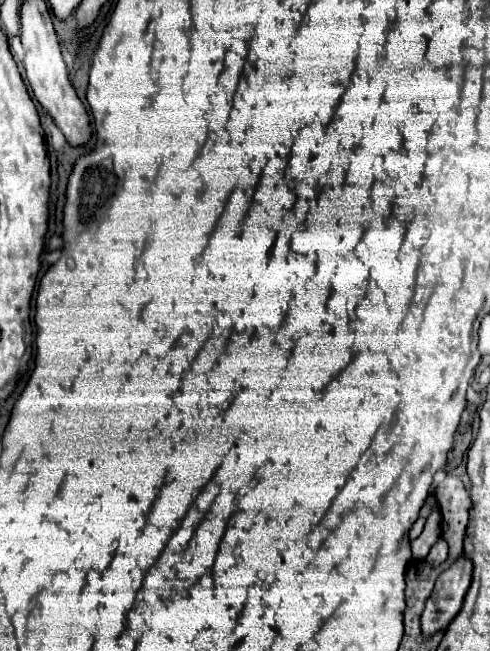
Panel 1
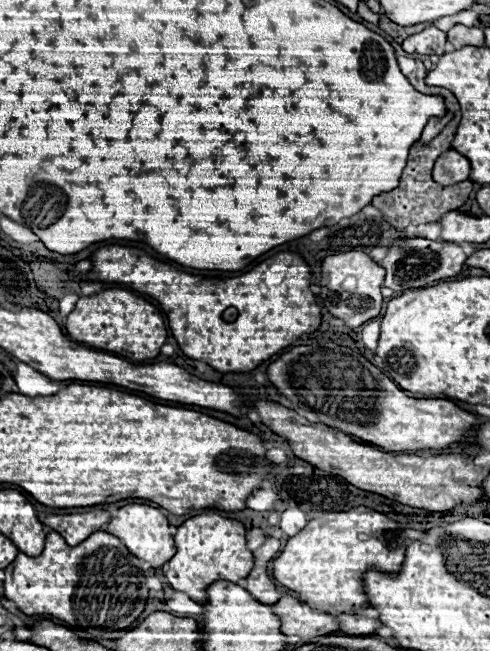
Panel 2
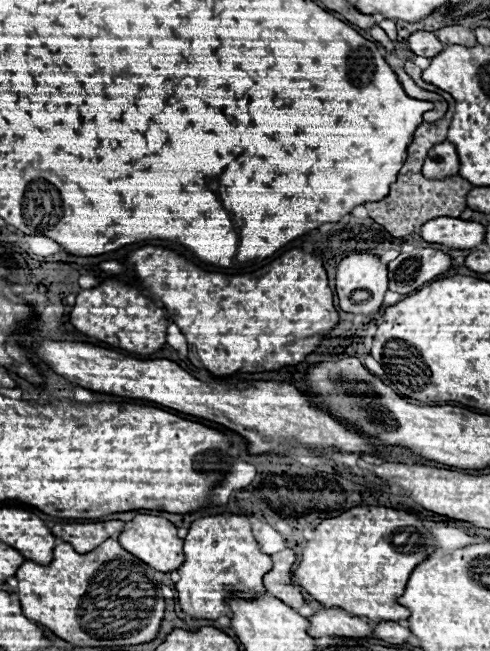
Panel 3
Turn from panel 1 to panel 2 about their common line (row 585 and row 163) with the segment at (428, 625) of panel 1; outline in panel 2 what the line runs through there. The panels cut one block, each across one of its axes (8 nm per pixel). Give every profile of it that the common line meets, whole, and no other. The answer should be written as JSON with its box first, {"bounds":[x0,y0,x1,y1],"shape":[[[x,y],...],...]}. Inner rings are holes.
{"bounds":[432,150,470,186],"shape":[[[456,150],[442,154],[432,170],[432,176],[442,186],[452,186],[470,178],[470,162]]]}

